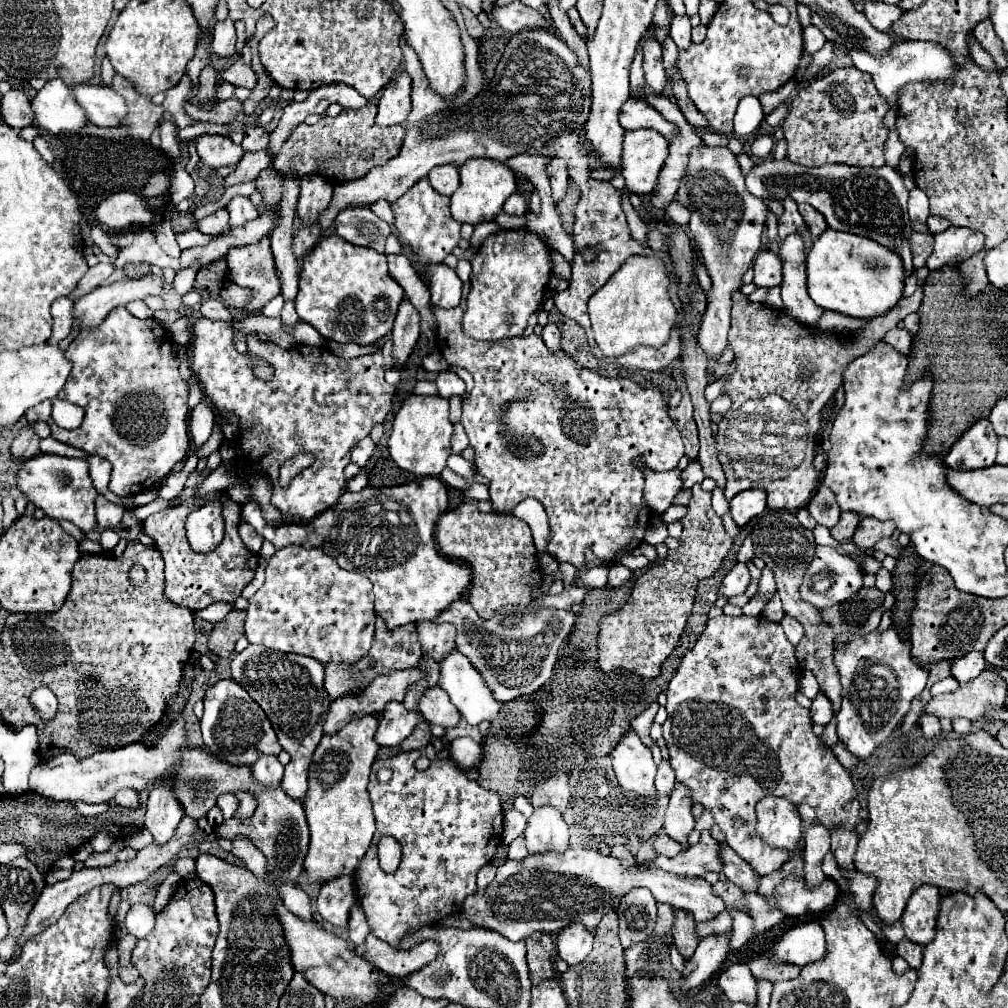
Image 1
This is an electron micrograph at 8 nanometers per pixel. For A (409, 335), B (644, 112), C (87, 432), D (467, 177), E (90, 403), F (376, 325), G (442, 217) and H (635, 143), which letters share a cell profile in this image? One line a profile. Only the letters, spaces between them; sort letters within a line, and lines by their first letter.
A
B
C E
D
F
G
H

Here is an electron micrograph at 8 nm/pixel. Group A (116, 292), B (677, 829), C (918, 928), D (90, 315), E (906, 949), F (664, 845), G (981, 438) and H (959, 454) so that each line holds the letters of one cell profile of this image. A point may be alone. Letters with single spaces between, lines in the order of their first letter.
A D
B
C
E
F
G H

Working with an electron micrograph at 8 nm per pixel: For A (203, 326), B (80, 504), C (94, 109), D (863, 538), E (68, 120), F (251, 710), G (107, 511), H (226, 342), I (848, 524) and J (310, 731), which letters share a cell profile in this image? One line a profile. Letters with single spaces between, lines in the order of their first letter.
A H
B
C
D
E
F
G
I
J

